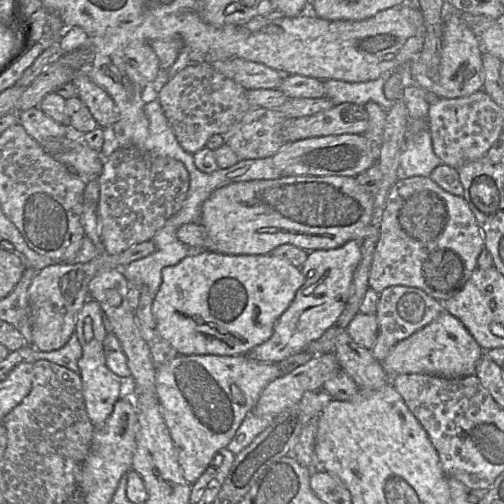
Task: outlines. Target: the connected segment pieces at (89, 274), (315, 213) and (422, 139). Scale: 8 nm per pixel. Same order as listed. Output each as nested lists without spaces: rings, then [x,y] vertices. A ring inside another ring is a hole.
[[[146,241],[135,244],[117,255],[101,253],[86,263],[52,264],[41,269],[27,292],[32,345],[43,352],[57,350],[64,346],[74,332],[77,314],[88,298],[88,284],[91,279],[104,271],[122,269],[154,251],[155,245],[151,241]]]
[[[282,176],[272,180],[254,180],[229,184],[215,190],[204,202],[200,224],[206,229],[207,251],[225,255],[265,255],[283,244],[307,252],[335,249],[348,241],[362,241],[369,234],[374,194],[348,176]]]
[[[422,130],[405,143],[400,155],[399,179],[428,177],[441,164],[433,150],[430,130]]]

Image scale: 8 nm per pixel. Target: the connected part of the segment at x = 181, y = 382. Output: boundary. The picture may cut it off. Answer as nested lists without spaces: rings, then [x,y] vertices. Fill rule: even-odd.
[[[178,354],[174,359],[172,359],[171,361],[156,367],[156,392],[157,392],[157,397],[158,397],[158,402],[160,404],[160,410],[162,413],[162,416],[164,418],[164,421],[166,423],[166,426],[168,427],[168,430],[170,432],[171,438],[176,446],[177,449],[177,459],[178,462],[180,464],[183,476],[185,478],[185,480],[190,484],[194,484],[197,479],[204,473],[204,471],[206,470],[206,468],[209,466],[213,456],[215,455],[215,453],[222,449],[222,448],[226,448],[228,446],[228,444],[230,443],[230,441],[232,440],[236,430],[240,427],[242,421],[244,420],[244,418],[246,417],[246,415],[252,411],[252,409],[254,408],[255,404],[257,403],[259,396],[261,394],[261,392],[263,391],[263,389],[274,379],[276,379],[277,377],[279,377],[280,375],[285,375],[285,374],[281,374],[281,371],[278,367],[278,363],[267,363],[267,362],[259,362],[256,360],[253,360],[251,358],[249,358],[246,355],[234,355],[234,356],[222,356],[222,355],[181,355]]]

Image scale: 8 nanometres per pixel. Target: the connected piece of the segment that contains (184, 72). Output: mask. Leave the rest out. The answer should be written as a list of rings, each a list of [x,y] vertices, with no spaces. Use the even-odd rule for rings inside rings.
[[[192,63],[182,67],[161,90],[157,99],[181,147],[194,154],[206,147],[212,135],[225,135],[252,108],[247,90],[215,70],[210,63]]]

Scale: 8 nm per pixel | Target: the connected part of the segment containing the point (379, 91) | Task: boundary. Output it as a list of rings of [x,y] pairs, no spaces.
[[[385,78],[365,82],[324,80],[324,97],[331,99],[335,106],[346,102],[364,106],[368,101],[373,101],[388,113],[394,101],[387,99],[384,95],[385,80]]]

